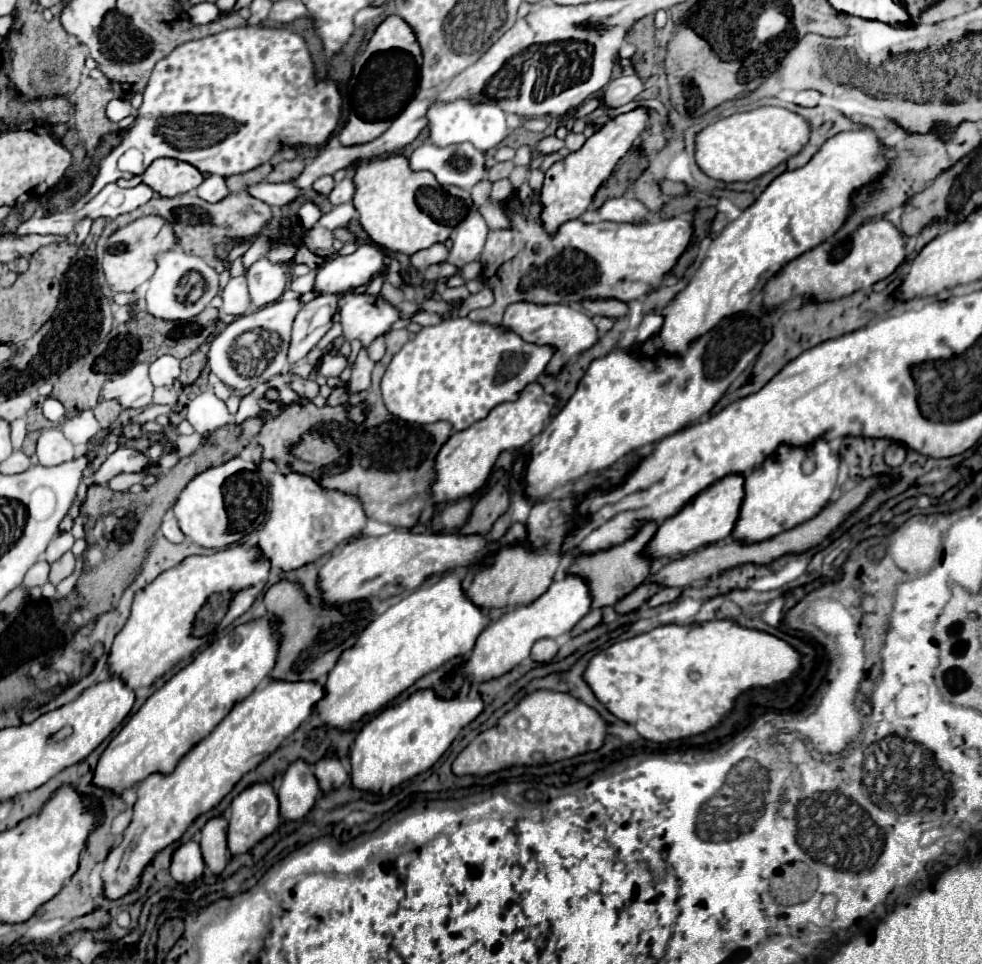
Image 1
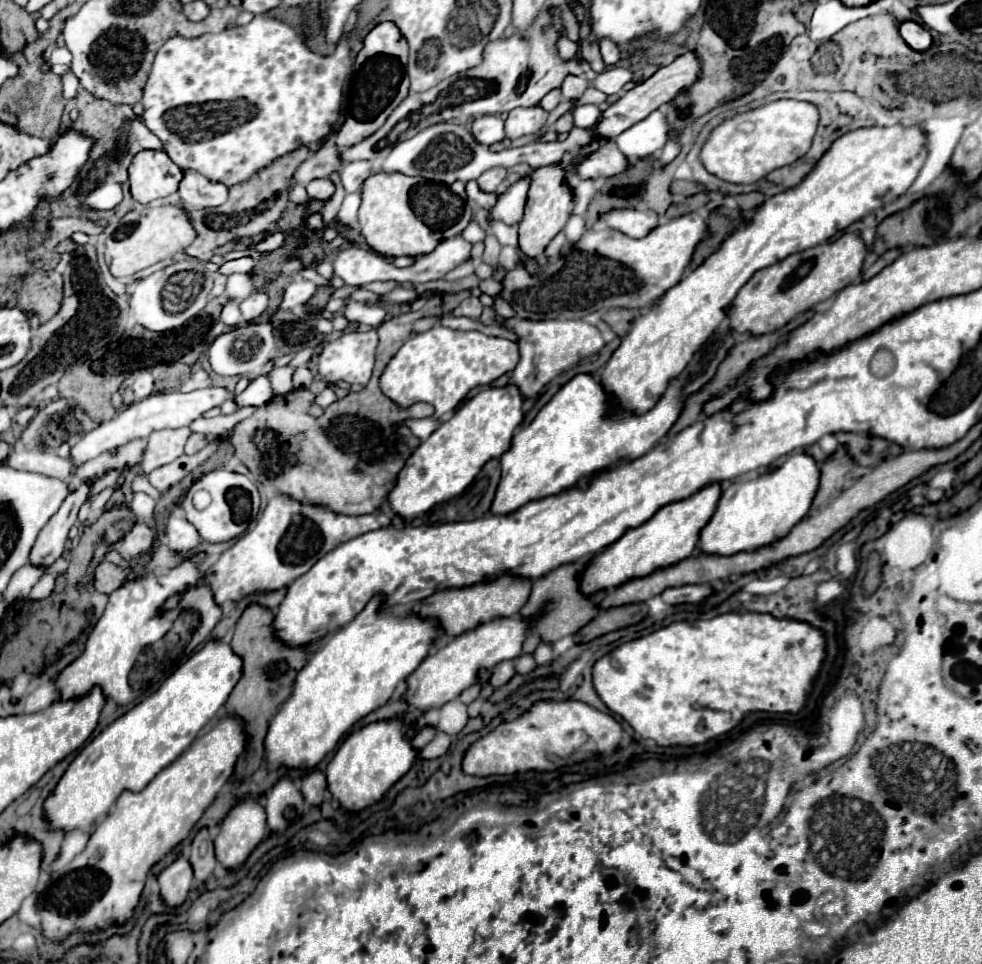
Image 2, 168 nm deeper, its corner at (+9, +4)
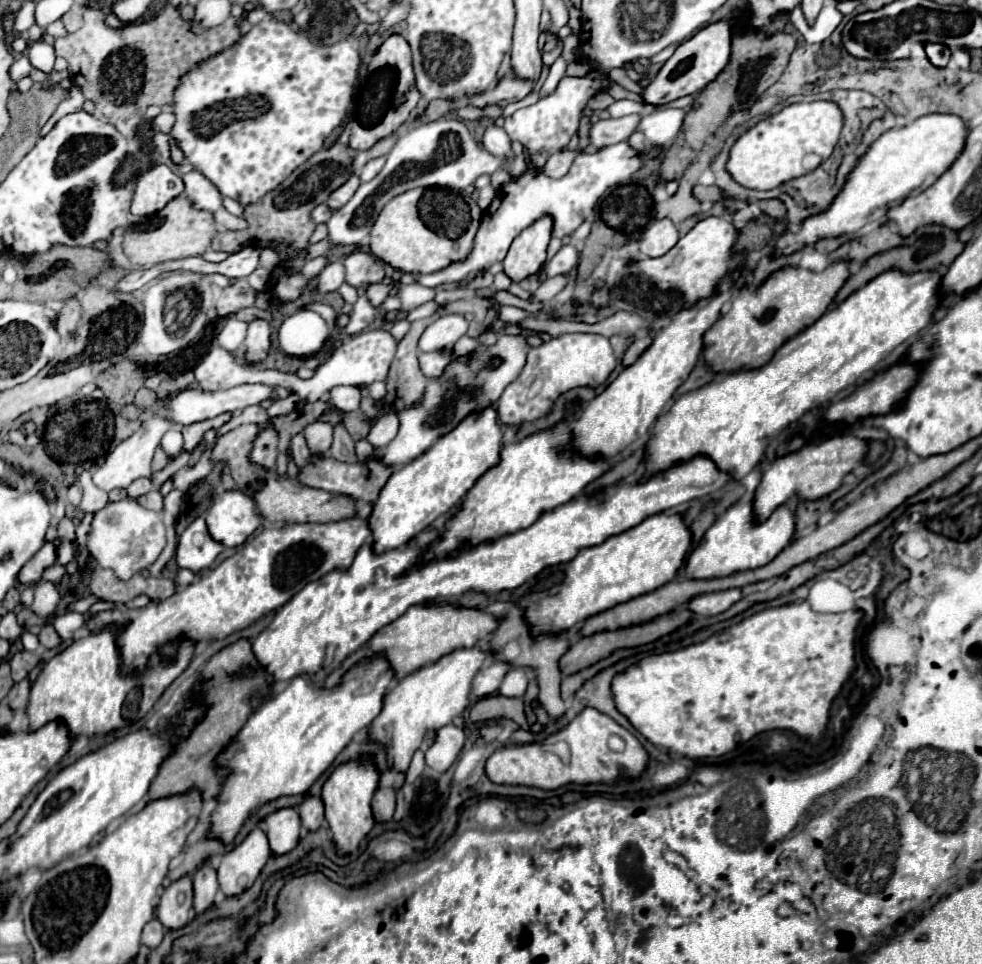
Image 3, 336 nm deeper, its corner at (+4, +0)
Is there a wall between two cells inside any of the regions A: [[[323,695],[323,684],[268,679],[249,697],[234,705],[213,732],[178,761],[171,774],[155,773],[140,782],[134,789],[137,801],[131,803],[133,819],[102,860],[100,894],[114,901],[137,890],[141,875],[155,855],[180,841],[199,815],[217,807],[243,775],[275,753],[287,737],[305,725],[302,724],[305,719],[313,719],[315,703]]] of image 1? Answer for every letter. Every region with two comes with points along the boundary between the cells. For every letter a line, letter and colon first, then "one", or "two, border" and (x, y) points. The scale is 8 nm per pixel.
A: one

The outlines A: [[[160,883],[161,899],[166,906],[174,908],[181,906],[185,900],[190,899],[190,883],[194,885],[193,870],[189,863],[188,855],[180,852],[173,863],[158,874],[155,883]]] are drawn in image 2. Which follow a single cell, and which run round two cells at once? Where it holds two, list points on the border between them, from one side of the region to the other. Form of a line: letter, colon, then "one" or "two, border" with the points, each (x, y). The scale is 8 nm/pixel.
A: one

